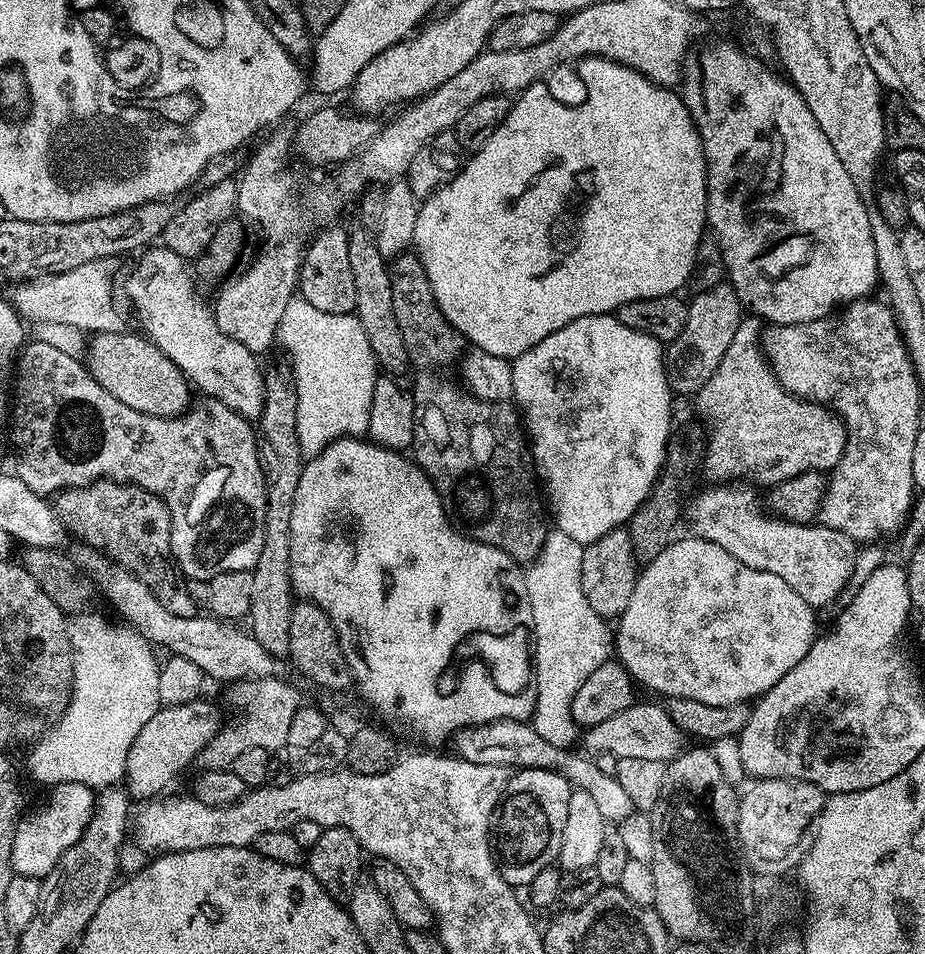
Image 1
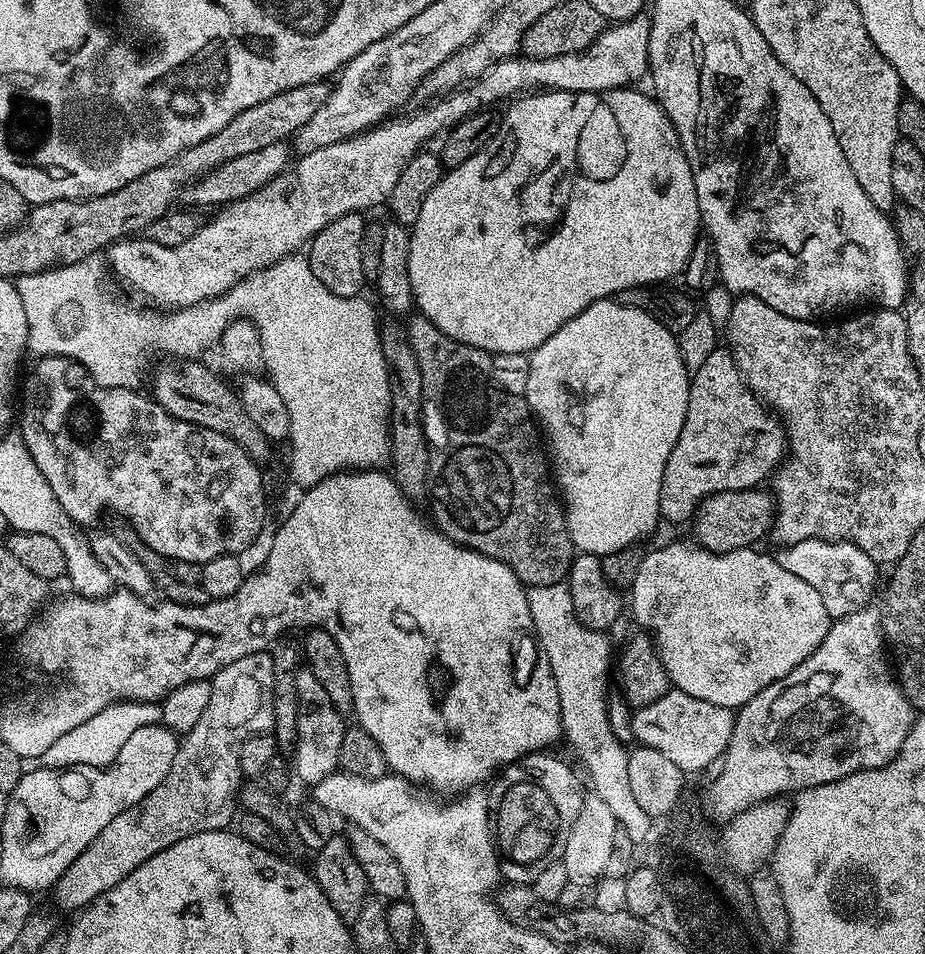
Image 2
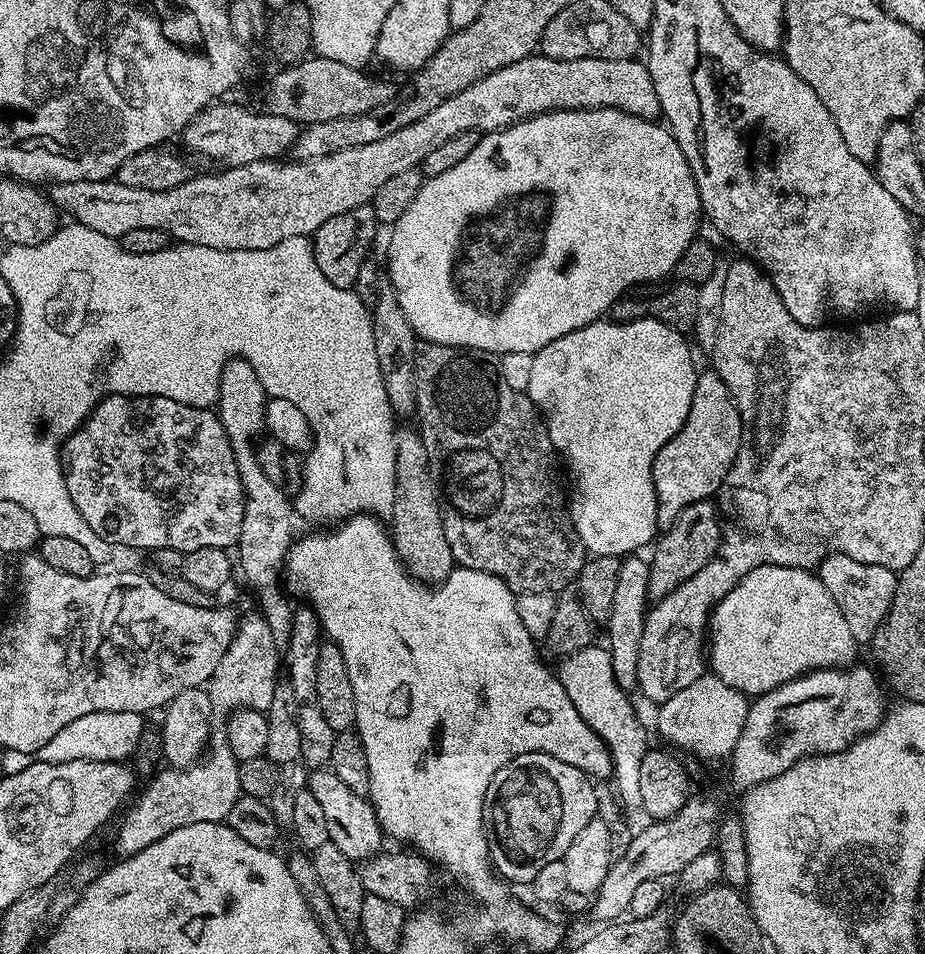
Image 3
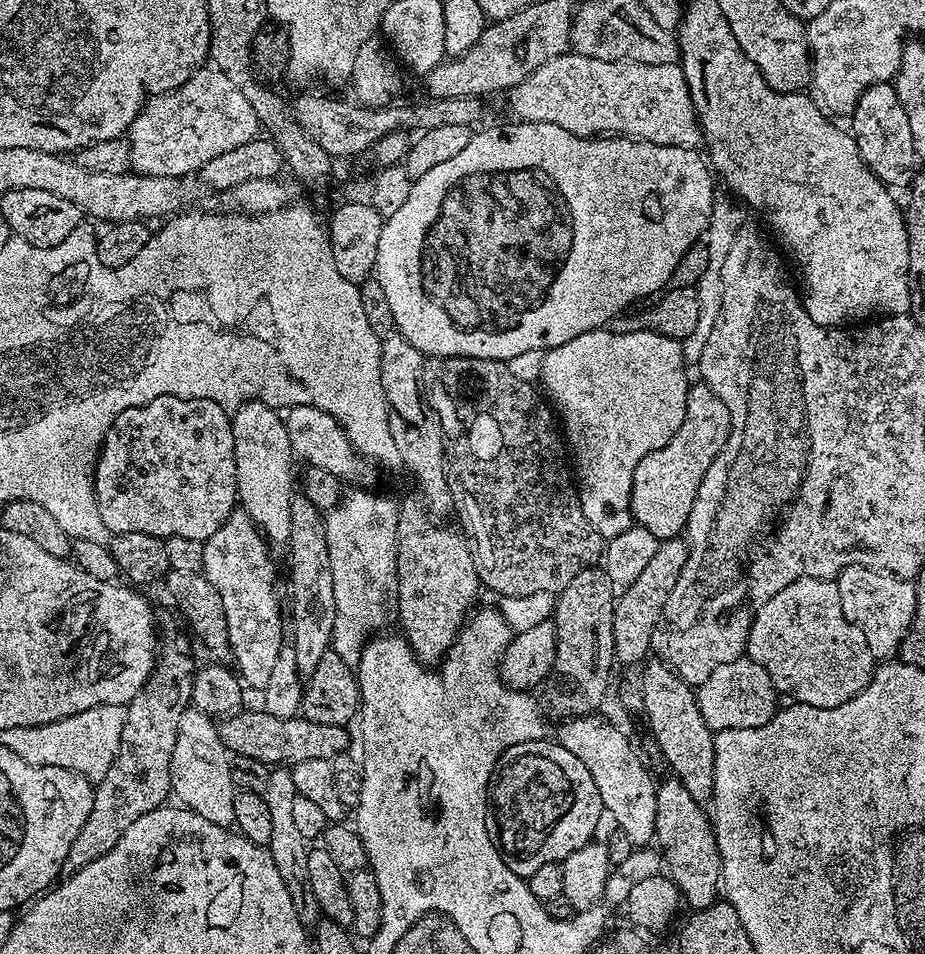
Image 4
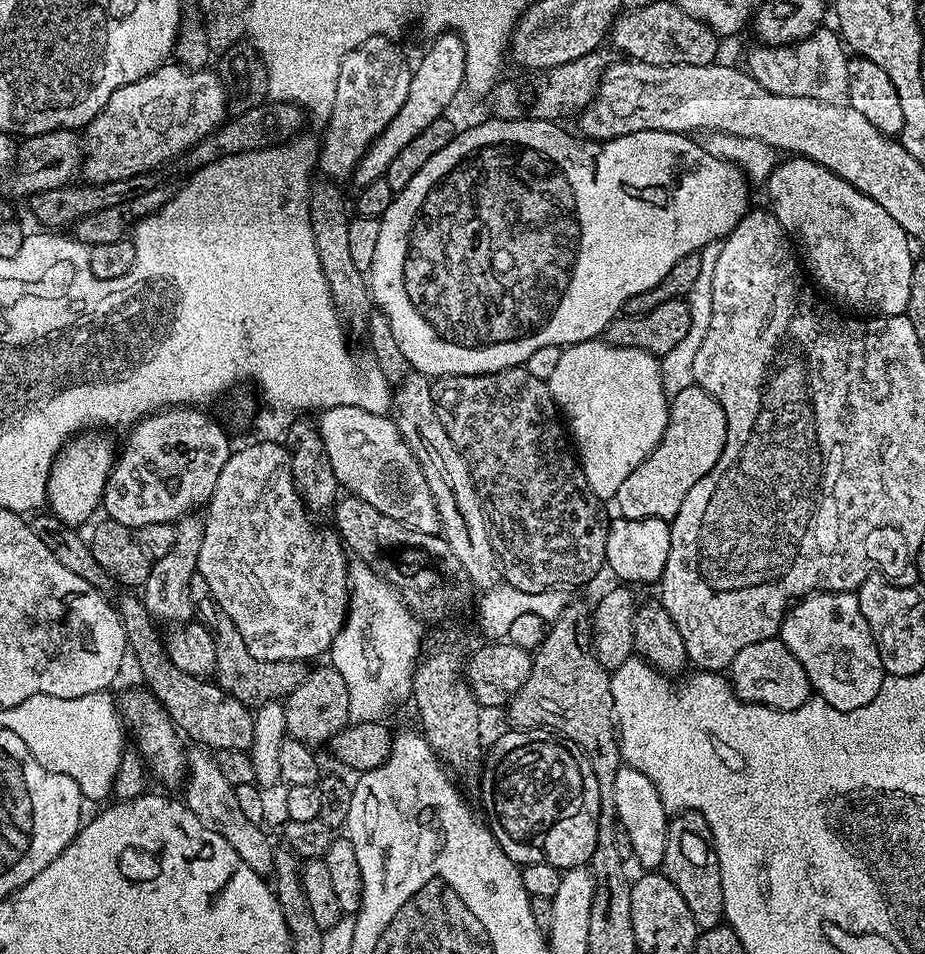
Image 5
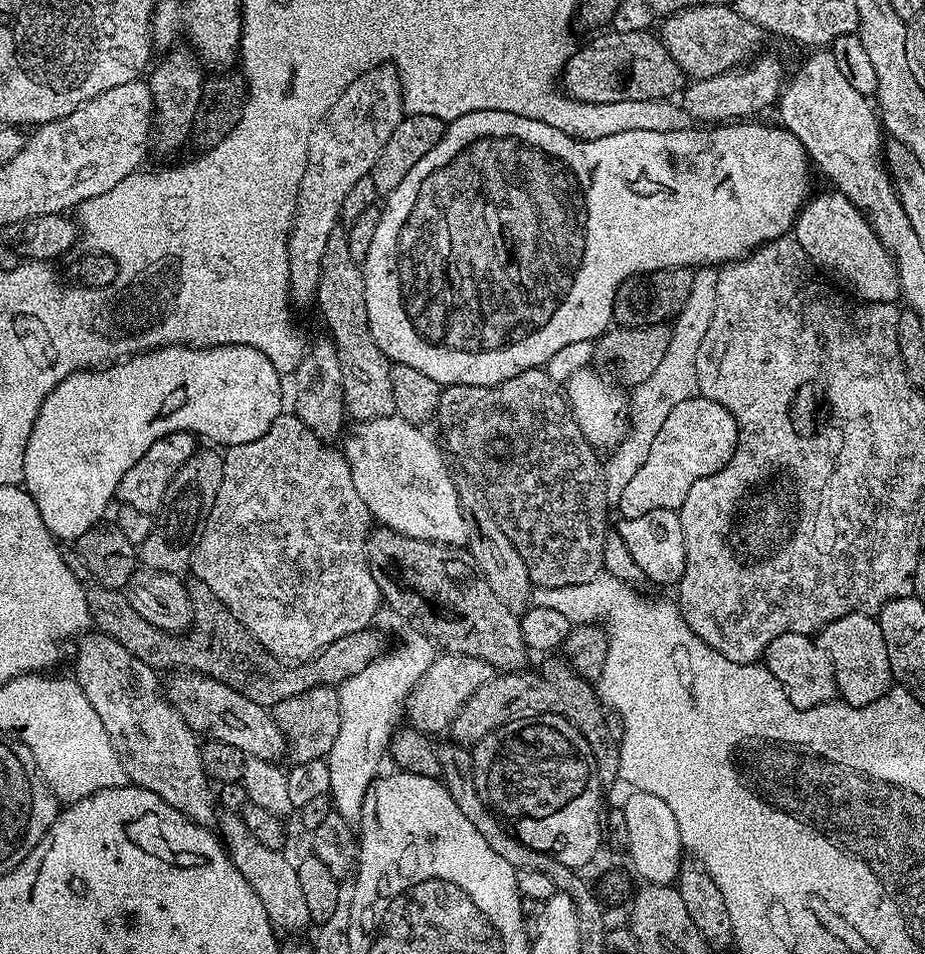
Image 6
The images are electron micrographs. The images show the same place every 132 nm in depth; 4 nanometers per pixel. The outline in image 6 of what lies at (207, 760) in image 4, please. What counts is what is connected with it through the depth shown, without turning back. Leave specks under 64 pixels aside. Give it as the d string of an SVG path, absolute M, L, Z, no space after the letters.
M221 811L218 816L218 832L222 837L222 843L232 857L234 866L242 870L242 878L254 886L254 894L262 898L262 906L266 909L266 914L270 922L277 929L285 928L288 934L300 934L304 927L312 924L310 909L306 906L302 886L298 883L296 864L288 861L283 851L262 846L250 830L246 830L246 822L242 822L239 812Z

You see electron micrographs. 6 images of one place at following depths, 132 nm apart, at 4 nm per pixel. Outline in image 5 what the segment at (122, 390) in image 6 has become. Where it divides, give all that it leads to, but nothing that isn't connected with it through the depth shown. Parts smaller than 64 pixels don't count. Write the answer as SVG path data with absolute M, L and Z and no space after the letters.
M77 435L61 448L48 475L46 504L63 524L81 526L101 507L104 487L114 465L114 448L100 436Z

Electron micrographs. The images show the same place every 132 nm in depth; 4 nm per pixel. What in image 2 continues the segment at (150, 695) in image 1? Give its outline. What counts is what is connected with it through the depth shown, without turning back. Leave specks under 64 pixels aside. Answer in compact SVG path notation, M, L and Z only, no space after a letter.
M126 700L118 704L106 706L94 718L86 718L82 726L74 726L58 742L54 742L51 752L35 756L34 758L23 758L22 768L24 772L33 772L35 768L104 768L107 764L113 764L118 758L118 750L134 735L134 730L142 730L142 726L161 723L160 704L140 704L137 700Z

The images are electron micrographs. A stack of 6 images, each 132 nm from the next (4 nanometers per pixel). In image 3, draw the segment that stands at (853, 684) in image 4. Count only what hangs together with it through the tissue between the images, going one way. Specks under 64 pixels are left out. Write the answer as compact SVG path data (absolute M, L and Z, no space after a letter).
M763 564L746 574L716 603L710 617L710 647L706 656L711 671L726 686L736 688L749 698L774 690L786 682L796 680L813 670L848 666L856 656L858 642L846 626L846 618L834 602L830 590L815 571L806 568L783 568Z

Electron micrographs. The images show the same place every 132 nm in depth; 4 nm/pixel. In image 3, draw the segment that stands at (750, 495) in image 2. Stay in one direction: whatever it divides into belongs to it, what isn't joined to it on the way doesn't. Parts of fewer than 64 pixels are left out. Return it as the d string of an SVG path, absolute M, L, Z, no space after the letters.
M711 499L699 500L686 506L676 523L655 541L651 549L653 552L648 566L649 597L653 601L666 598L678 585L685 584L691 576L698 574L698 570L702 570L702 566L706 566L706 562L710 562L720 551L721 535L722 520L717 505Z

